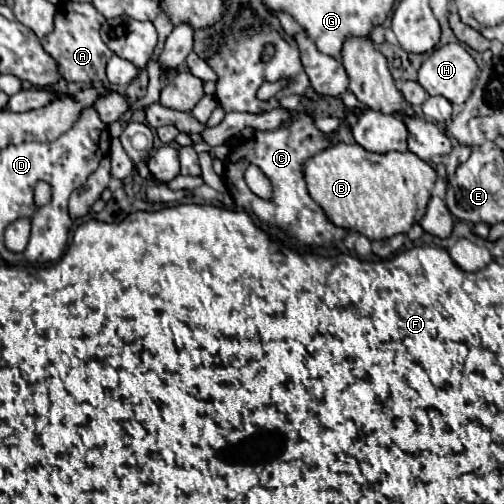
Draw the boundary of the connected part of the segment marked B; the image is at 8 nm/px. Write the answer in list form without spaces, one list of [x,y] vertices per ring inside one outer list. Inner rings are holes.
[[[336,143],[306,159],[304,181],[310,197],[322,207],[330,223],[346,231],[360,233],[370,241],[384,241],[398,233],[408,233],[410,227],[416,223],[418,213],[424,213],[436,181],[436,173],[426,161],[422,161],[410,151],[404,153],[392,151],[386,155],[378,155],[378,153],[368,153],[358,143]]]

